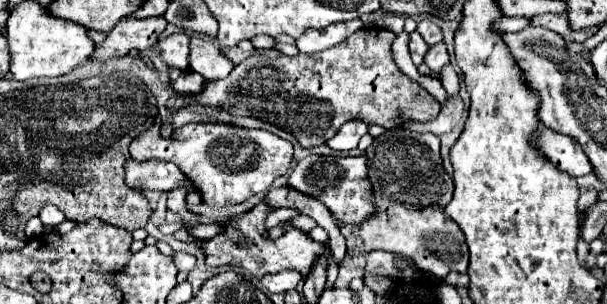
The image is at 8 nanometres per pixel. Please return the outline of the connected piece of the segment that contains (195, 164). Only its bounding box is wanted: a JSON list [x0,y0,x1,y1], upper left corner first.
[129,123,293,207]

